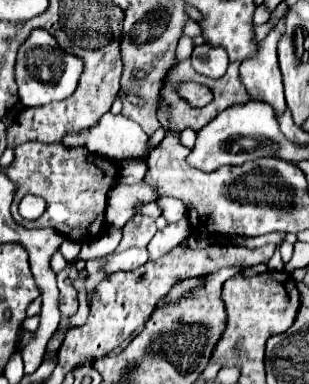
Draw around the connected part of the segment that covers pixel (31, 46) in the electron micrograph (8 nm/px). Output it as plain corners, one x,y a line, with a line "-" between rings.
32,29
28,39
20,45
16,61
16,83
18,99
26,107
38,107
52,101
62,101
74,93
78,87
84,61
78,55
72,55
58,47
58,41
44,29

